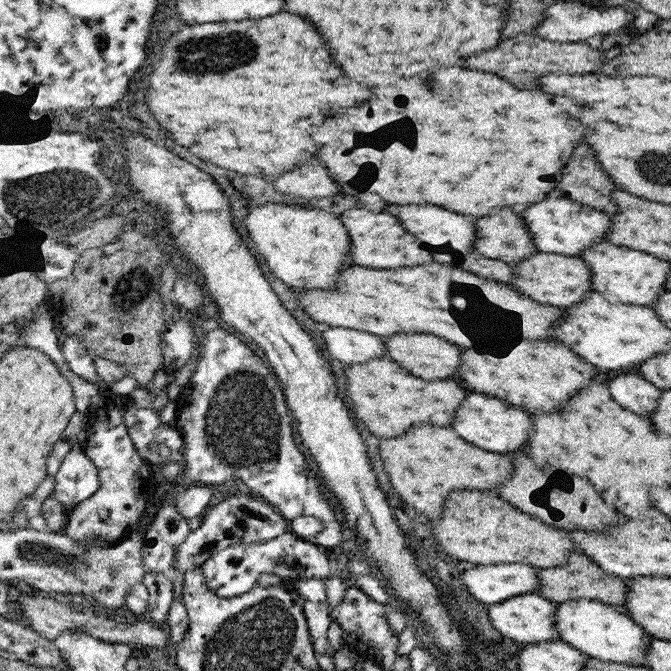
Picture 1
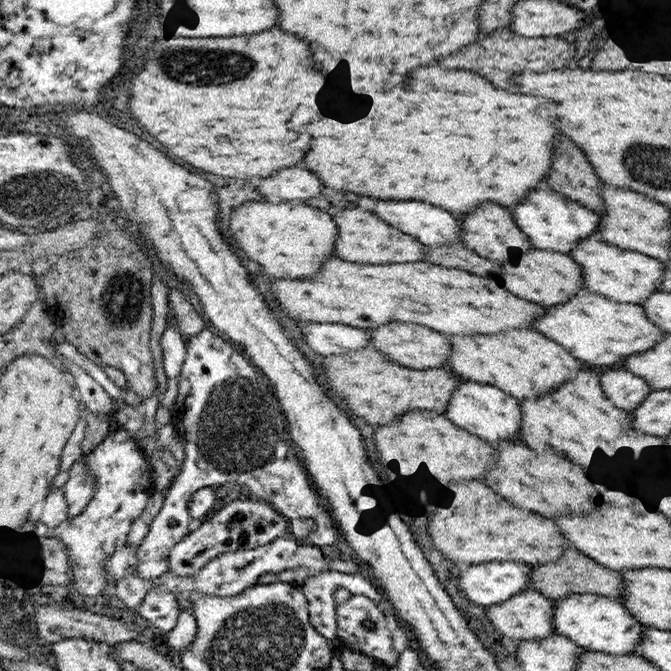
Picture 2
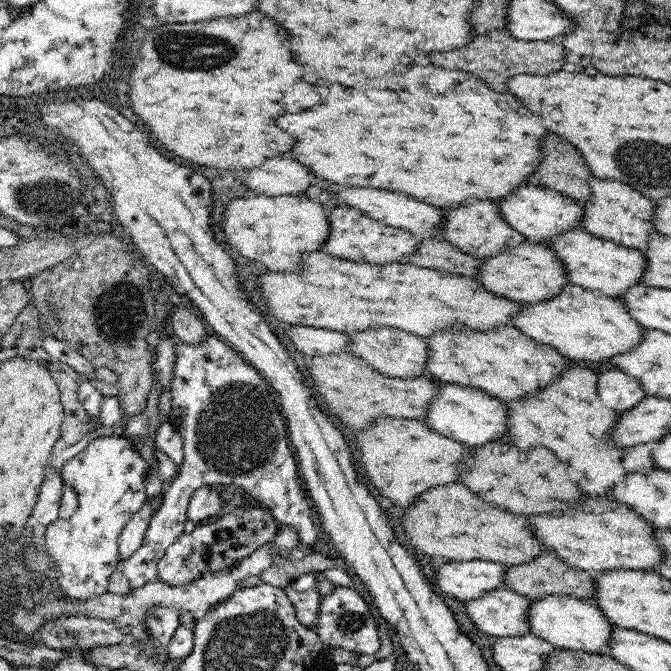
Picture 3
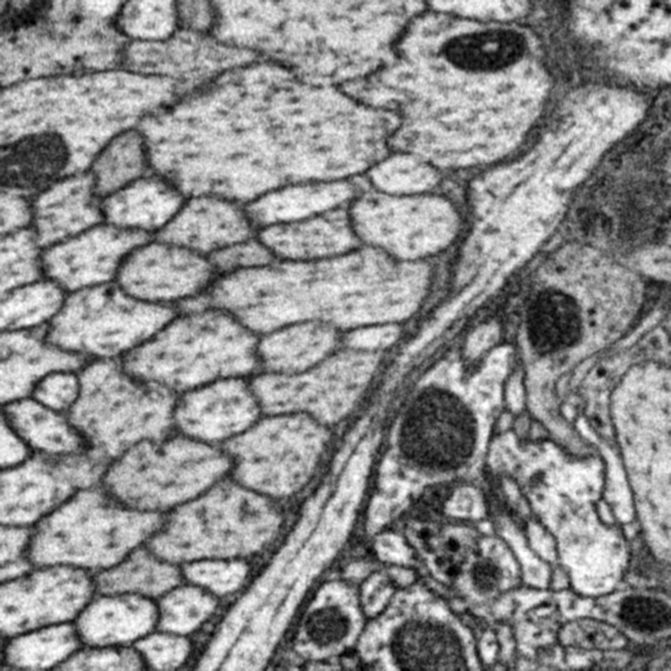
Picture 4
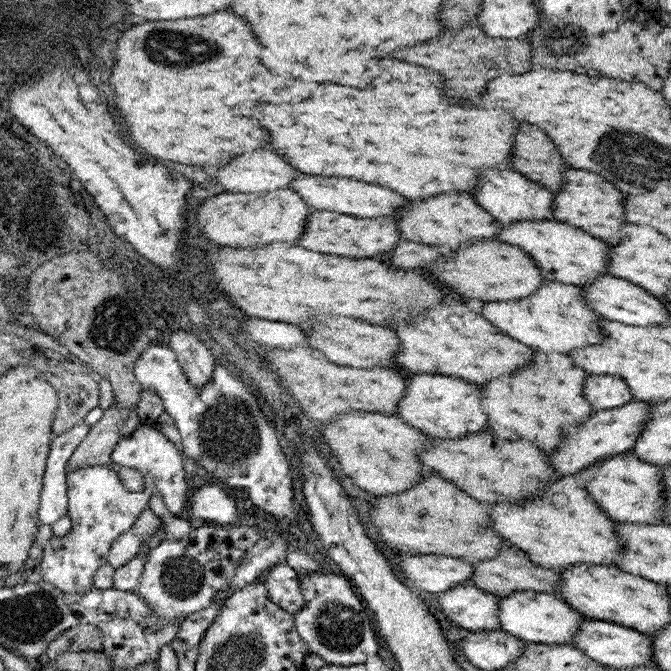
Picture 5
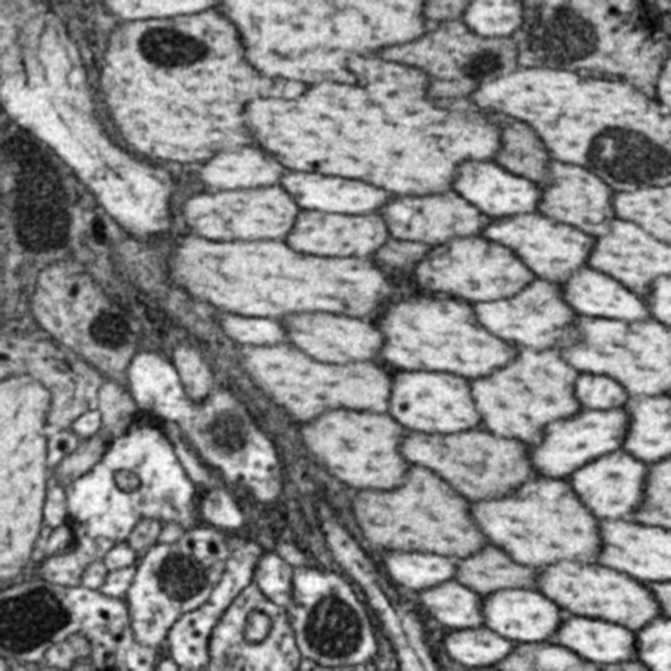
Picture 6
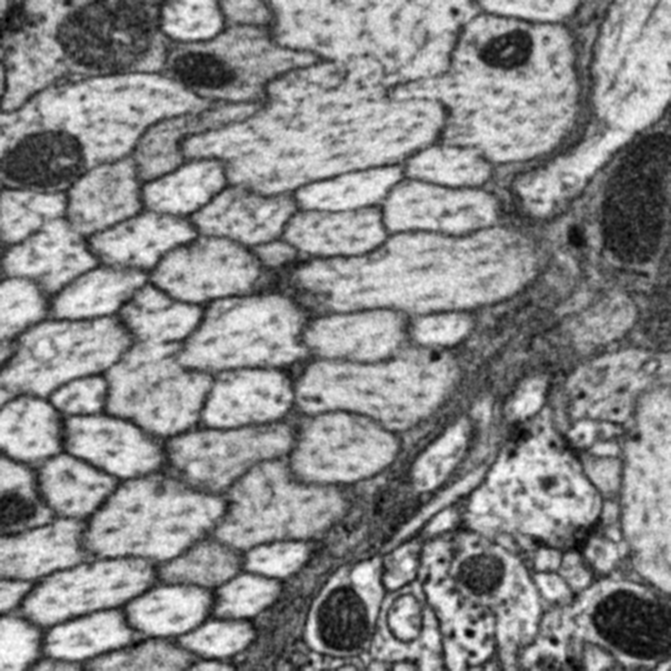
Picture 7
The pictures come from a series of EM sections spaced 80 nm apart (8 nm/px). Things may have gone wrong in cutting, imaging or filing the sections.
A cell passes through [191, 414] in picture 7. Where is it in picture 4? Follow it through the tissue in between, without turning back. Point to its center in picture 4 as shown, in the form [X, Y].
[113, 413]

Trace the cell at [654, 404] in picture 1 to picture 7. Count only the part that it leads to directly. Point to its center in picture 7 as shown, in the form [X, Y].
[84, 397]

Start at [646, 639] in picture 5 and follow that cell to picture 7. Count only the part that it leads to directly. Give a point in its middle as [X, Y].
[77, 640]

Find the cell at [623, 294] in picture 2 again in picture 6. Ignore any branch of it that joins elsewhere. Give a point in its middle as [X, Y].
[554, 251]

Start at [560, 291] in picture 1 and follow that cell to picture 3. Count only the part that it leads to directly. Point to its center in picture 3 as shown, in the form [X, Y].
[529, 274]

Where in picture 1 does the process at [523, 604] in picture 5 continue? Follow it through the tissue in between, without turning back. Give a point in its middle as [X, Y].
[606, 633]

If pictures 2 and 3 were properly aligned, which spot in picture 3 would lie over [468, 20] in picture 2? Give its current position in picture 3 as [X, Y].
[477, 21]

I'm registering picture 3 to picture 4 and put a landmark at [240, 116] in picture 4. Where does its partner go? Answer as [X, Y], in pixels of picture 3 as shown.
[430, 116]

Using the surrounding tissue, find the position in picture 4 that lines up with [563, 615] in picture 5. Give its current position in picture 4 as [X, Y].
[107, 615]

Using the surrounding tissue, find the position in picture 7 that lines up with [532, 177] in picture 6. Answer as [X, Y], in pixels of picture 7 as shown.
[134, 181]

